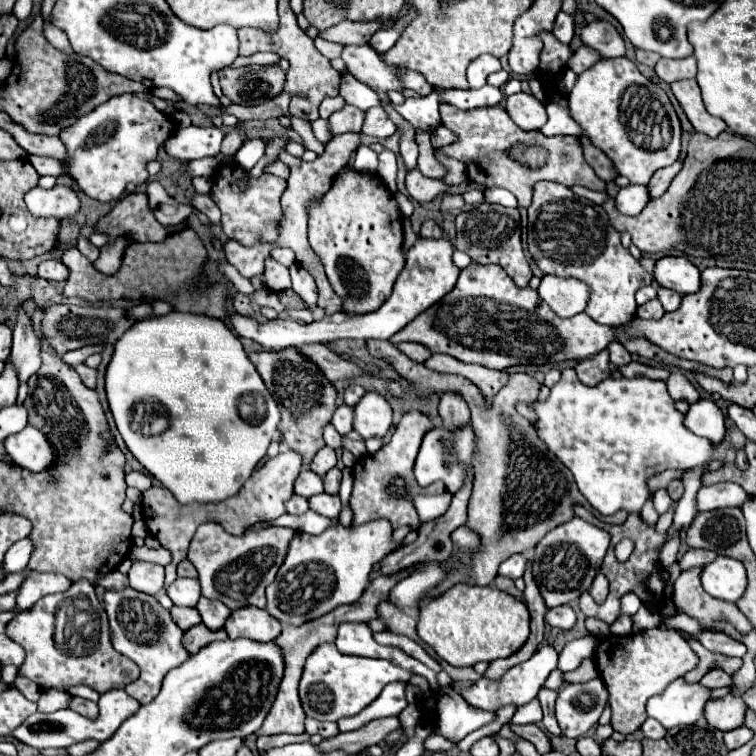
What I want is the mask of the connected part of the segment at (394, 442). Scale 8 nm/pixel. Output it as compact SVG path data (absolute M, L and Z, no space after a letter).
M410 410L402 416L402 420L400 420L396 432L392 434L390 442L384 444L376 454L370 454L362 460L362 466L356 472L354 490L352 490L352 496L350 496L350 506L354 510L352 522L356 526L366 524L366 522L376 520L376 518L388 518L394 528L404 526L404 524L416 526L418 524L418 512L412 504L414 496L420 494L420 492L442 494L446 490L444 482L434 482L426 488L420 488L414 474L412 474L412 466L414 466L420 442L424 438L424 434L432 428L434 428L434 422L430 420L430 416L426 416L418 410Z

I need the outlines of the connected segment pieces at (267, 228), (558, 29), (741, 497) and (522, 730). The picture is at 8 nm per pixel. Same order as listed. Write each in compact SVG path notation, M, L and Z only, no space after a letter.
M222 170L220 174L214 176L212 184L212 200L218 204L222 212L222 230L228 238L238 240L244 246L252 246L258 238L264 238L264 242L274 242L278 238L278 218L282 218L282 208L280 208L280 196L286 188L286 180L272 176L272 174L262 174L256 180L250 180L250 186L246 192L238 190L238 176L230 180L230 170Z
M560 12L558 18L556 18L556 24L554 24L554 30L552 30L554 38L558 38L562 44L570 44L572 38L574 38L574 18Z
M722 482L714 486L702 486L696 494L698 502L698 512L706 510L718 510L718 508L734 508L742 506L748 494L744 492L742 486L736 486L732 482Z
M510 724L510 730L512 730L516 736L520 736L520 738L524 738L524 740L532 742L540 754L550 752L550 742L548 742L546 734L544 734L536 724L526 724L526 726Z

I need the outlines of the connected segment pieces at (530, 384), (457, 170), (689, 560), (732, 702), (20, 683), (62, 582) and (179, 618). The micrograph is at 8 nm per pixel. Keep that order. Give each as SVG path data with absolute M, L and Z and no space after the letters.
M370 340L368 352L374 358L382 358L394 366L394 370L414 384L416 394L426 398L430 394L456 392L460 394L470 412L472 412L472 428L476 434L476 456L474 456L474 490L468 504L468 522L466 526L474 530L482 538L482 550L470 556L470 566L462 562L462 570L454 570L450 578L430 598L440 596L448 588L460 582L470 582L474 586L488 586L498 574L498 566L502 560L510 558L518 552L530 552L552 528L562 522L574 518L572 506L578 502L588 508L586 498L576 488L574 476L538 438L536 430L532 430L532 422L516 412L516 404L522 402L532 406L538 396L540 384L528 374L512 374L506 386L494 396L492 408L486 408L486 400L482 402L482 392L466 378L454 374L438 374L428 370L426 366L406 358L392 342L388 340Z
M436 154L436 158L438 158L438 162L440 164L444 164L446 168L448 168L448 176L444 178L444 182L446 184L460 184L460 182L464 182L468 176L466 176L466 166L462 164L462 162L456 162L456 160L448 160L448 156L444 156L444 154Z
M690 548L682 560L678 562L682 566L682 570L688 570L688 568L694 568L694 566L704 566L704 564L710 564L714 562L718 554L712 552L712 550L696 550L696 548Z
M728 694L724 698L708 700L704 718L708 720L710 726L714 726L722 732L728 732L730 728L740 728L744 724L746 710L748 710L748 706L744 704L742 698Z
M16 676L16 680L14 680L14 688L18 688L30 702L38 702L38 698L40 698L40 694L42 694L42 690L40 690L40 686L36 684L36 682L30 682L28 678L24 678L24 676Z
M30 572L30 576L18 588L18 592L20 592L18 594L18 610L30 610L46 594L66 592L70 586L72 586L70 580L66 576L62 576L62 574Z
M172 606L170 608L170 616L174 618L174 622L186 632L190 630L192 626L200 624L200 614L196 608L178 608L178 606Z

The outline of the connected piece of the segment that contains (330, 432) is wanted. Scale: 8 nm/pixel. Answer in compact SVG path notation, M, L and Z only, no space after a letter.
M326 424L326 428L324 428L324 441L328 446L332 446L334 450L338 450L338 448L342 448L342 442L340 442L340 434L334 430L334 426L332 424Z

